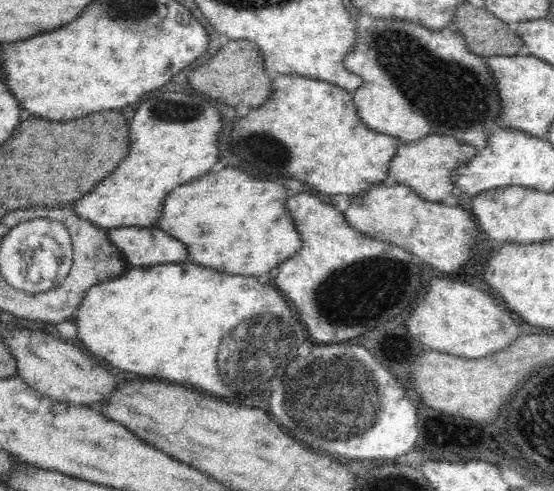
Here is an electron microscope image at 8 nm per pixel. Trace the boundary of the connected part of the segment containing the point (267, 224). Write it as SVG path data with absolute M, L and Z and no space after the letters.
M224 168L170 192L156 226L188 246L193 264L258 277L301 248L300 233L296 234L284 202L288 202L288 192L282 182L258 180L250 172Z

